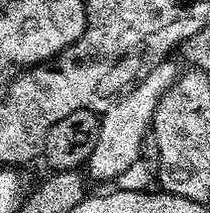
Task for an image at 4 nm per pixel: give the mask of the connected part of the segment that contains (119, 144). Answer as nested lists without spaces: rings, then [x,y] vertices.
[[[170,60],[161,62],[148,76],[144,76],[144,80],[140,80],[133,86],[127,94],[122,95],[121,98],[113,99],[107,105],[100,118],[99,134],[96,136],[95,147],[92,148],[91,156],[84,165],[85,173],[91,179],[94,177],[98,182],[113,183],[115,178],[143,157],[141,155],[142,141],[145,138],[147,141],[148,135],[151,133],[156,104],[180,73],[179,67],[174,67],[172,63],[173,61]]]

